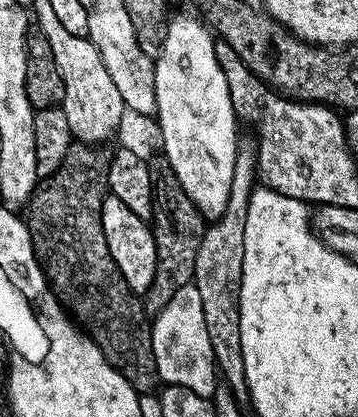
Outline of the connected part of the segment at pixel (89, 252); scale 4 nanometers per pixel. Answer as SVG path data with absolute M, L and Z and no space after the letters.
M94 143L71 144L68 155L64 155L64 163L60 163L58 170L41 178L35 185L34 194L24 209L24 220L32 239L34 258L42 268L46 284L57 297L58 304L81 326L86 336L97 343L104 359L108 359L112 368L120 371L120 375L124 375L124 379L128 379L128 383L139 394L146 395L160 381L156 356L153 355L151 322L139 294L130 290L128 283L124 283L124 275L120 275L120 267L112 263L108 239L104 239L102 204L108 196L106 180L111 154L102 149L105 148Z

